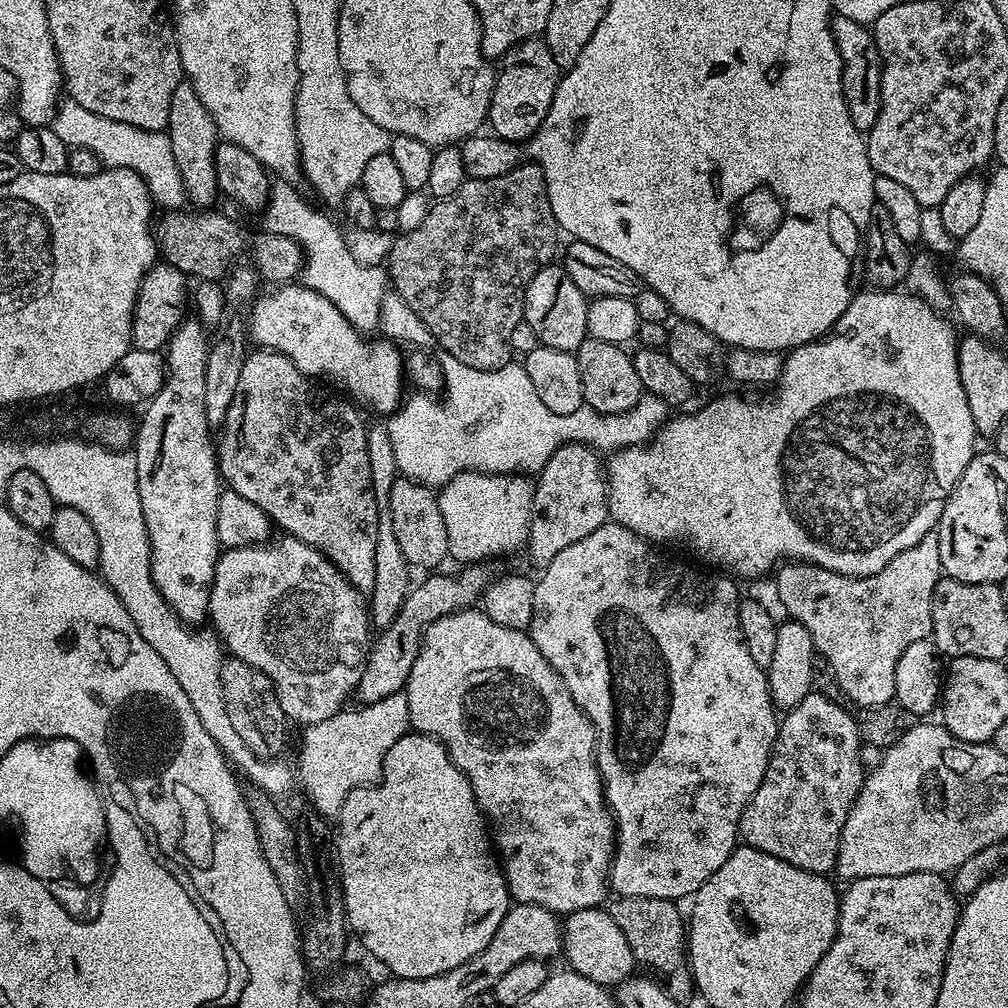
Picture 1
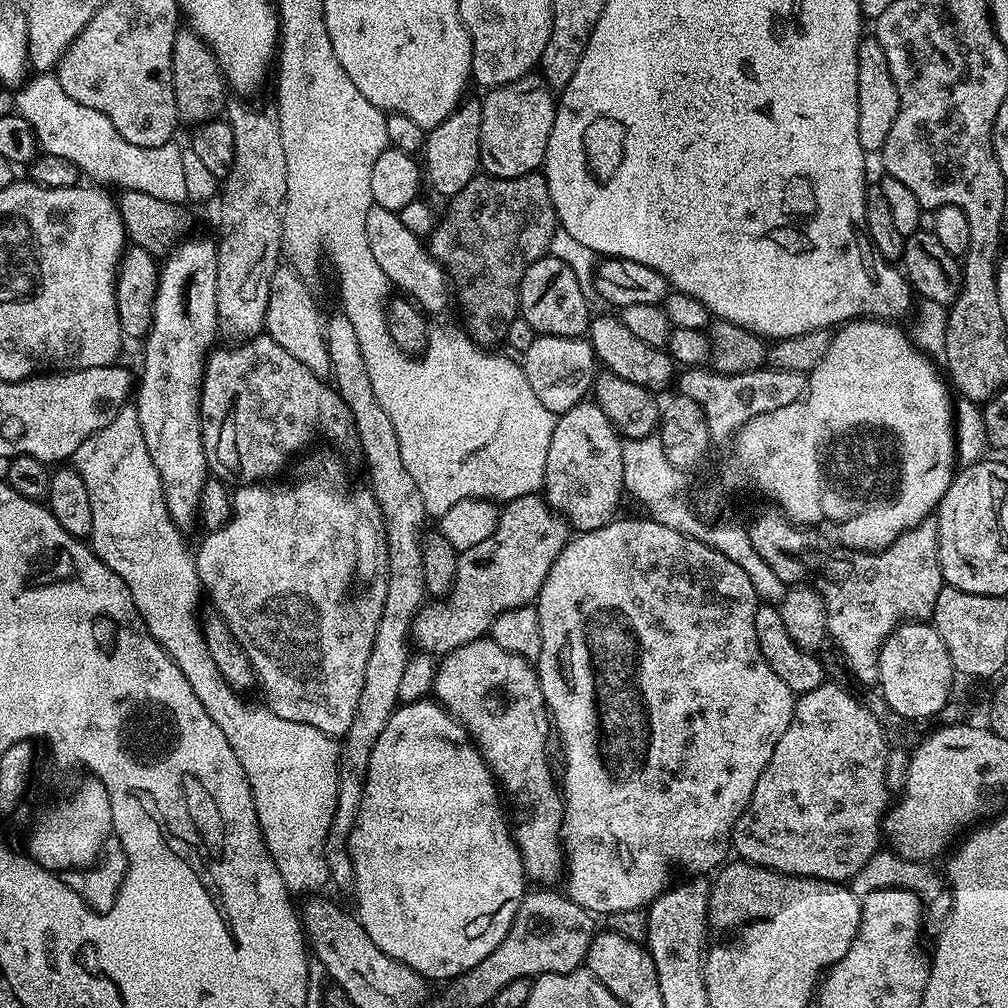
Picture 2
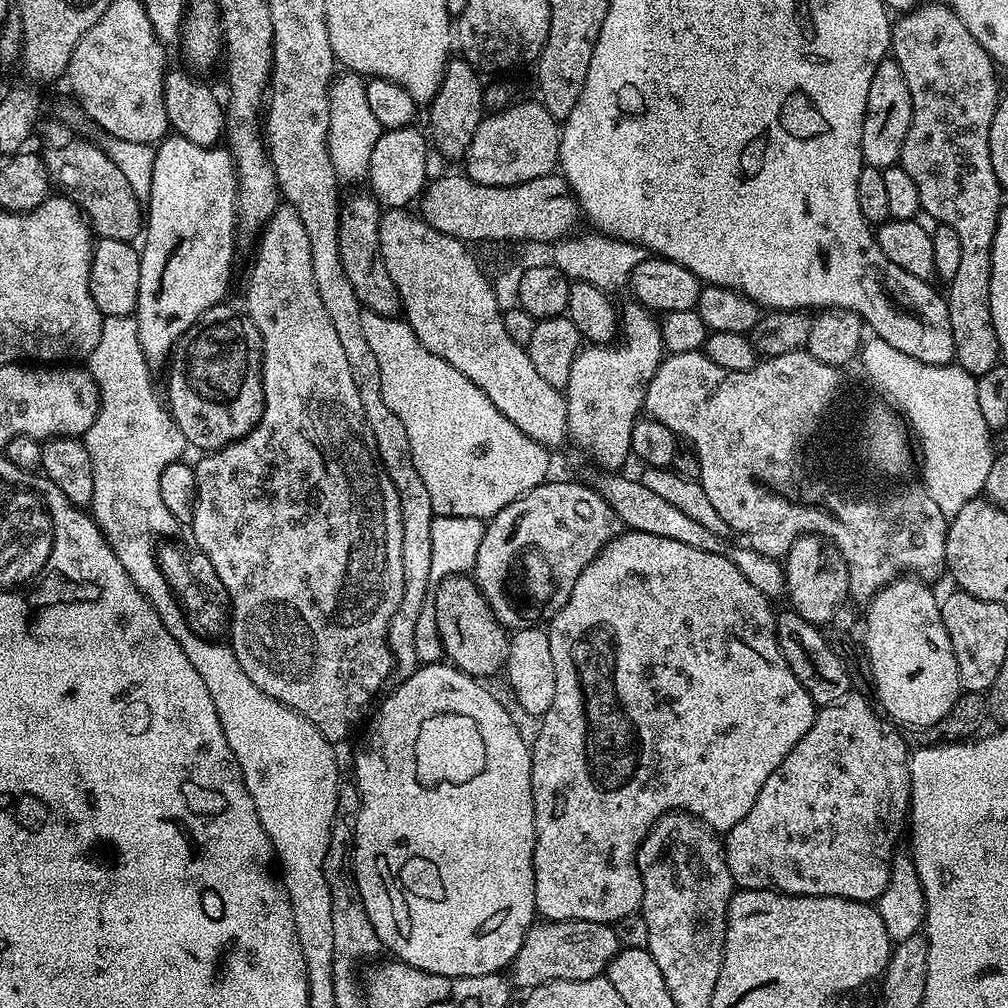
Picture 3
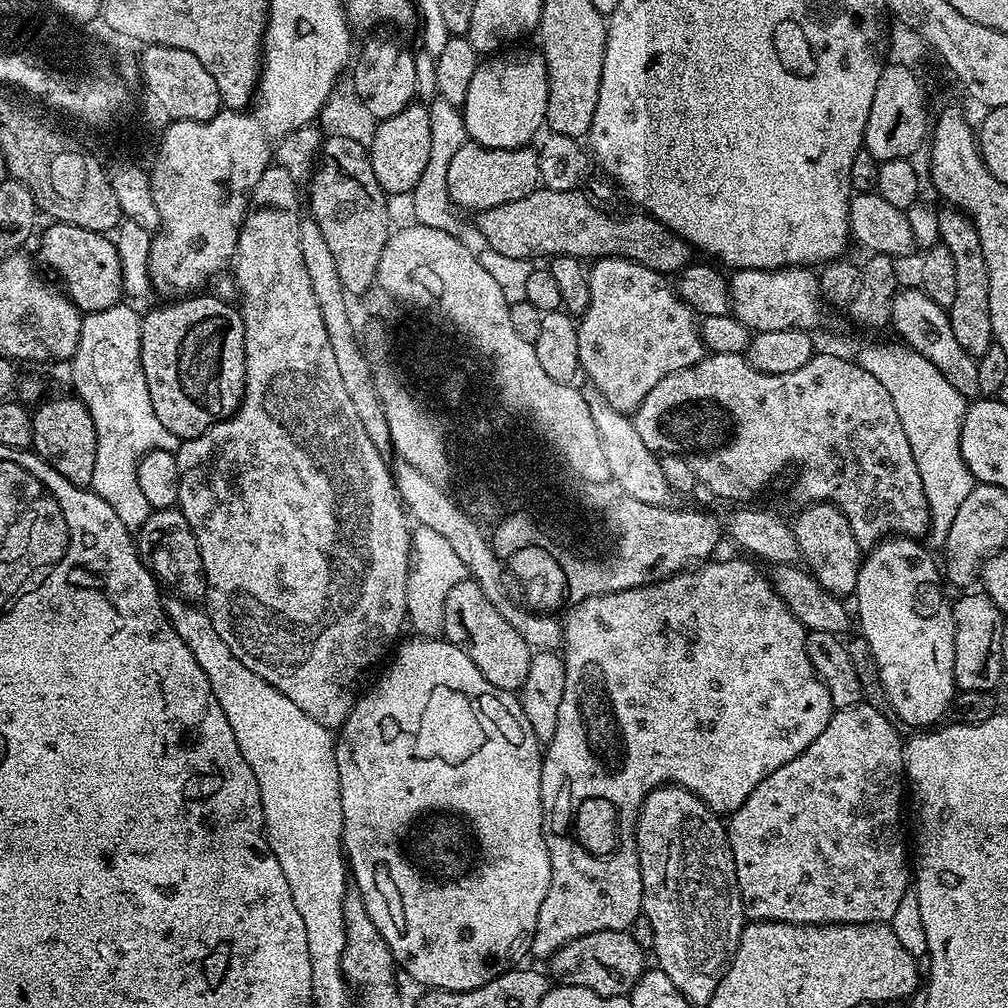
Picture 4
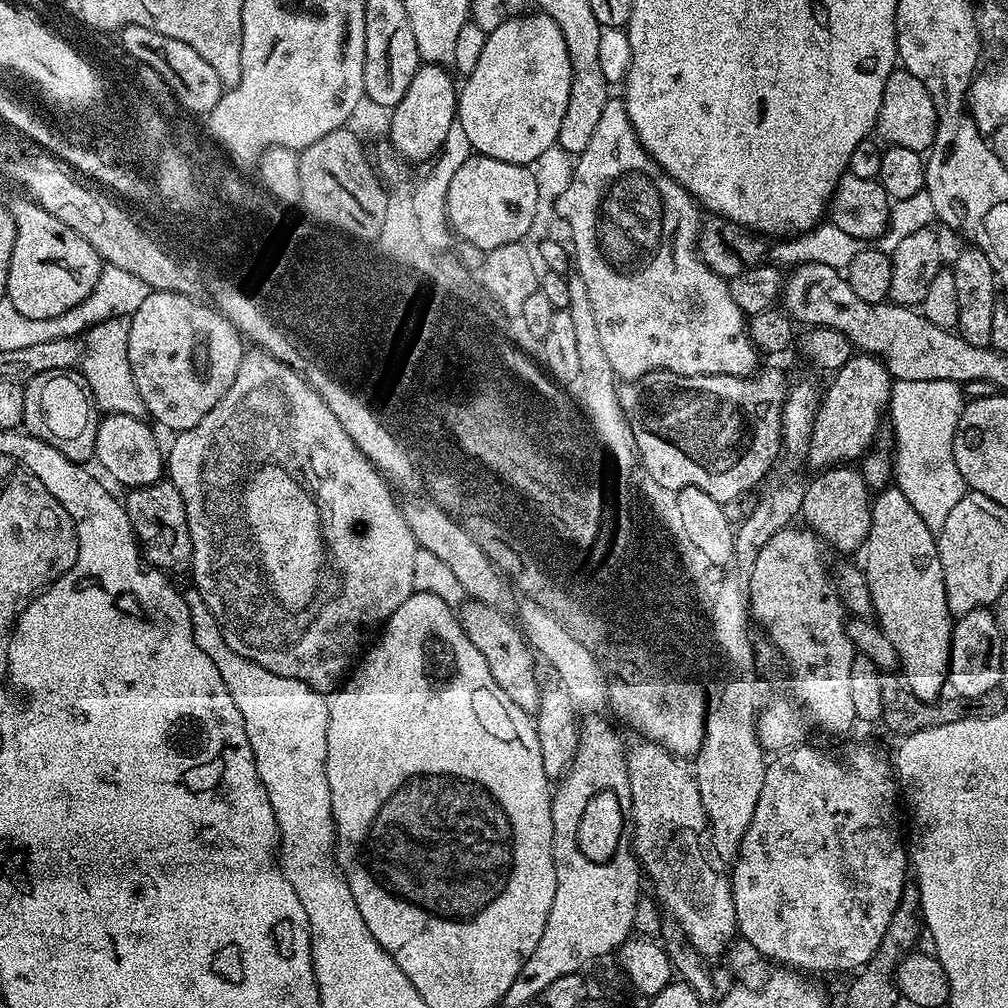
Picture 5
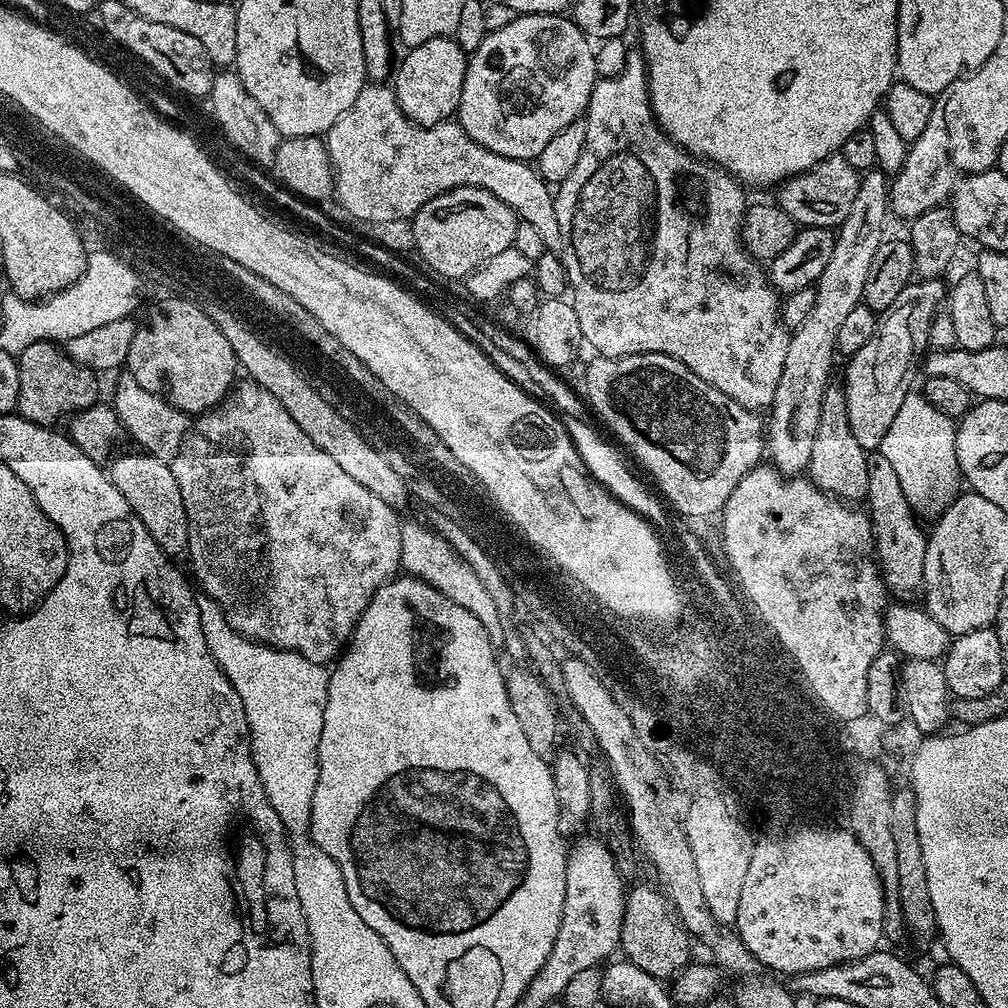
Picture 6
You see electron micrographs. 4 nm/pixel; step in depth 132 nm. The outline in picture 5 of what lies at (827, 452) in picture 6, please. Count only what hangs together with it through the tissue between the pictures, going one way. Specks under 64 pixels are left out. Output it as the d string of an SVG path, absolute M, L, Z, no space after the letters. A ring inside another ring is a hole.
M837 466L817 471L816 476L804 485L804 497L799 515L811 531L819 534L825 541L837 544L844 552L863 549L870 534L872 506L870 489L864 477L852 466Z

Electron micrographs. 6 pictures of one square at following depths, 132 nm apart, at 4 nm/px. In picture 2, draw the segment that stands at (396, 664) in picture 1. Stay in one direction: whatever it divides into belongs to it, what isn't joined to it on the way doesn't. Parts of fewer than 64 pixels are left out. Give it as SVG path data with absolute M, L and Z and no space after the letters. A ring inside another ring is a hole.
M531 492L522 498L507 501L500 508L494 534L490 534L490 538L482 538L478 546L470 546L457 555L456 580L452 583L451 592L425 603L412 624L411 639L425 644L429 653L447 654L458 646L487 637L500 614L506 614L506 610L529 607L535 601L542 590L542 582L546 582L546 576L550 574L550 566L554 566L554 558L558 558L569 539L568 521L548 505L543 495Z

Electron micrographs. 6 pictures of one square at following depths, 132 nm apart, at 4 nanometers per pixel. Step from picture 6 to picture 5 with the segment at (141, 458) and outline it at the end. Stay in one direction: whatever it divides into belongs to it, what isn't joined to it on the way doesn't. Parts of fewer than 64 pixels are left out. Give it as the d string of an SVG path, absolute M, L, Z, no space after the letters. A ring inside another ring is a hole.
M162 478L157 484L133 488L127 495L123 497L122 503L128 511L130 526L136 535L143 559L165 574L187 573L192 567L192 543L182 494L178 494L171 480Z

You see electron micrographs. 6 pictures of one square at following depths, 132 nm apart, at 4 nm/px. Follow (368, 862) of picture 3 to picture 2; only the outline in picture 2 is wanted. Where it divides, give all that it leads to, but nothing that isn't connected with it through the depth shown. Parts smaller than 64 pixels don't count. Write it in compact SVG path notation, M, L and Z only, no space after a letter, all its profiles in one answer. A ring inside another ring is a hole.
M423 698L421 700L409 700L401 703L390 714L390 722L386 722L382 734L378 737L378 742L374 742L374 750L370 753L370 766L366 774L366 786L362 794L362 806L358 810L358 818L354 830L348 839L348 853L352 859L354 866L354 878L352 879L354 885L354 893L356 892L356 908L354 907L355 915L358 917L361 926L366 930L366 934L370 934L370 942L374 942L374 946L378 946L378 950L382 950L386 954L390 954L390 958L394 958L398 962L402 962L406 966L410 966L410 970L414 970L418 974L422 974L425 980L435 982L435 980L448 980L448 982L455 981L456 977L461 976L466 970L470 970L474 966L478 966L478 962L482 962L482 958L486 958L486 954L494 954L494 950L498 950L498 946L502 942L502 938L506 938L506 934L510 930L510 926L514 922L514 918L518 914L518 906L524 900L526 895L526 877L524 874L524 863L520 857L520 851L516 845L516 838L513 829L510 827L510 820L504 817L504 812L500 809L500 796L502 800L502 792L498 787L498 781L493 776L488 764L484 760L484 755L480 753L480 749L476 747L471 736L468 735L468 729L455 720L447 708L443 704L437 702L432 698Z

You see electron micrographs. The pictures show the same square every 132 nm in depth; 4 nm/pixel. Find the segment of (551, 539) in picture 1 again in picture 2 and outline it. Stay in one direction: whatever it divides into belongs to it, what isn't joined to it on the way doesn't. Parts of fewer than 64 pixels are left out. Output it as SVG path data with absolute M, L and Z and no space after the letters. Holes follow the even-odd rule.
M585 398L570 410L559 413L550 438L550 450L546 450L546 470L542 481L542 495L555 512L560 513L577 533L602 527L617 515L620 495L625 495L626 477L622 466L622 437L616 427L602 414L595 399Z

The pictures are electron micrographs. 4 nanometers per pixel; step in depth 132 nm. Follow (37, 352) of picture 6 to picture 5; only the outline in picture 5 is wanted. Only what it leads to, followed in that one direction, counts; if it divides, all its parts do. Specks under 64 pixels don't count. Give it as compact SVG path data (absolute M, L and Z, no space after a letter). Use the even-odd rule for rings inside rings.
M71 368L46 370L46 374L38 374L27 381L23 390L23 431L54 446L54 450L70 462L87 465L96 455L96 435L101 417L83 373Z

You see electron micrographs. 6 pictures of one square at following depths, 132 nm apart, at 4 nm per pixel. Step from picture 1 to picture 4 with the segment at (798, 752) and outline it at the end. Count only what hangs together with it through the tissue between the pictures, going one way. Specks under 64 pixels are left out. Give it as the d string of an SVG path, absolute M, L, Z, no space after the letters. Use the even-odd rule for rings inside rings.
M861 702L849 708L837 708L832 713L830 722L798 758L778 766L752 791L750 798L742 802L737 812L731 813L726 824L728 845L734 854L734 870L738 878L740 901L745 917L753 920L777 920L787 924L882 924L895 918L898 904L910 889L910 852L904 849L904 832L900 829L900 803L906 800L906 769L904 767L905 745L900 744L896 733L897 725L887 720L872 704Z

